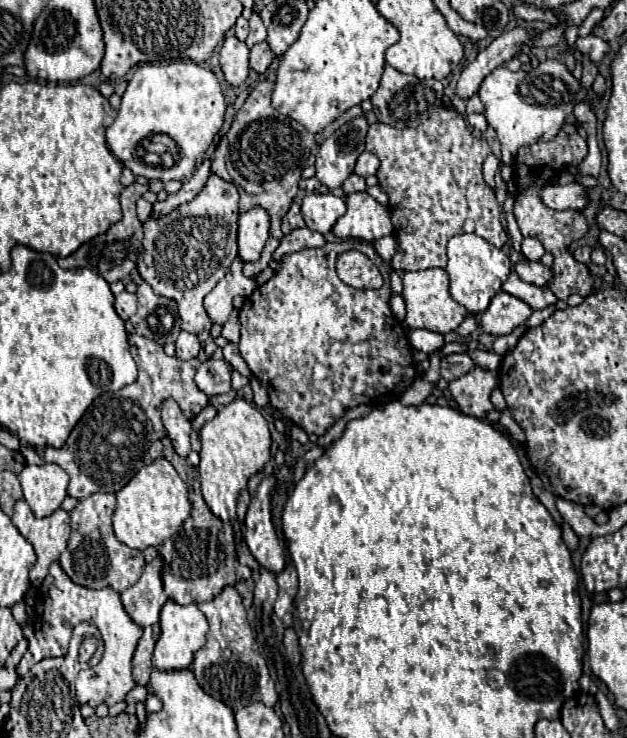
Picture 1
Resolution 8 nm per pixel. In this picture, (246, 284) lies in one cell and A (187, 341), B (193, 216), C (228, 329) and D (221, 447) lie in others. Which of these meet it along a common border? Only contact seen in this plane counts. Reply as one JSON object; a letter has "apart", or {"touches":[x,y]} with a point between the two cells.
{"A":"apart","B":{"touches":[213,288]},"C":{"touches":[229,317]},"D":"apart"}

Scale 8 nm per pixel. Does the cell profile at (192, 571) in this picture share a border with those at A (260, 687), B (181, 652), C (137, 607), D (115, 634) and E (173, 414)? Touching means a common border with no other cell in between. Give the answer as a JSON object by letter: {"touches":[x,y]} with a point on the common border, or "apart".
{"A":{"touches":[215,595]},"B":{"touches":[182,605]},"C":{"touches":[161,579]},"D":"apart","E":{"touches":[173,448]}}

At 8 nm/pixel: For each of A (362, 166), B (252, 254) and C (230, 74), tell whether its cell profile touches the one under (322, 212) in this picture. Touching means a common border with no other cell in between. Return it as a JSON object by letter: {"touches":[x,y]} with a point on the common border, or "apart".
{"A":"apart","B":"apart","C":"apart"}

